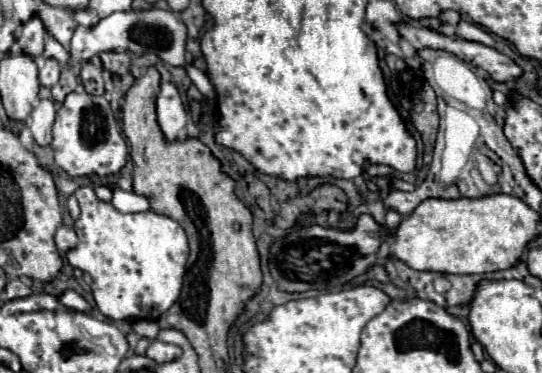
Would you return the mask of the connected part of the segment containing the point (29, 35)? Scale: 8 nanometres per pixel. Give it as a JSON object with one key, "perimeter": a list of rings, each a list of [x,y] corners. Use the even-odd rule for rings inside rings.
{"perimeter":[[[32,17],[30,21],[26,21],[22,25],[20,37],[18,37],[18,45],[20,45],[22,53],[28,53],[28,57],[32,57],[32,59],[40,57],[44,51],[46,35],[48,33],[46,33],[46,29],[38,17]]]}

